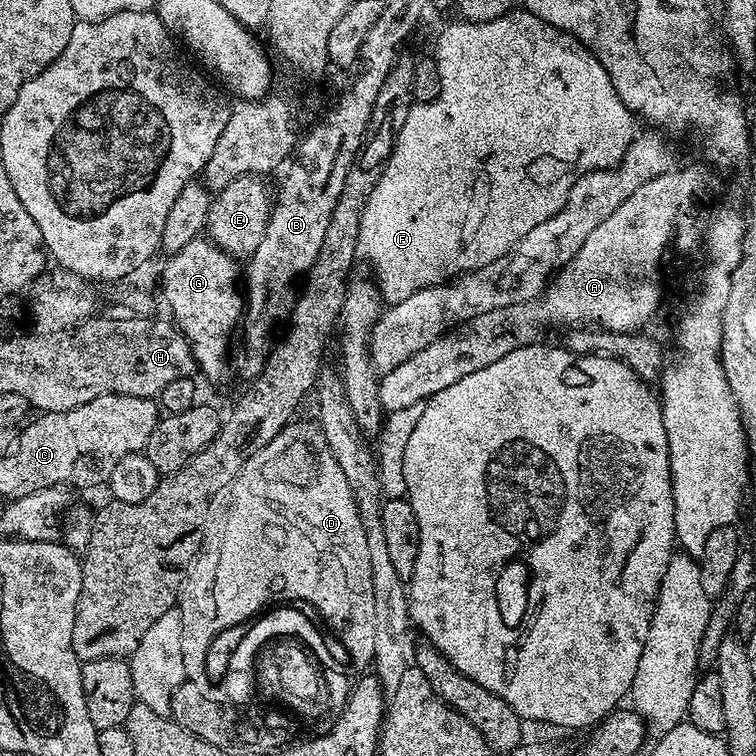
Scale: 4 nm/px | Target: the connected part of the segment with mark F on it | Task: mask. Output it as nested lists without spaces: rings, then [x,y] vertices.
[[[509,10],[492,20],[459,23],[442,29],[436,40],[434,59],[440,75],[440,93],[436,100],[413,103],[403,113],[396,128],[392,153],[379,169],[376,185],[370,190],[361,212],[356,247],[359,255],[363,259],[365,256],[372,263],[379,295],[388,304],[397,304],[402,298],[410,298],[410,294],[420,288],[442,284],[453,276],[461,276],[463,272],[472,272],[475,268],[486,266],[494,262],[494,258],[502,258],[502,254],[506,254],[506,250],[510,250],[514,242],[522,238],[522,234],[546,222],[546,218],[559,212],[568,203],[569,184],[573,183],[575,173],[581,172],[581,169],[615,168],[627,154],[638,132],[632,111],[622,102],[622,98],[618,98],[602,62],[598,62],[590,49],[575,40],[569,32],[558,30],[542,18],[523,10]]]

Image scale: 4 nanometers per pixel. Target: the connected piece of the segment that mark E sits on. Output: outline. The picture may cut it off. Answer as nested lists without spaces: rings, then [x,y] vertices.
[[[256,174],[240,176],[219,189],[212,199],[205,227],[207,237],[235,259],[244,260],[252,256],[262,242],[272,207],[272,198],[270,194],[268,196],[263,180]]]

